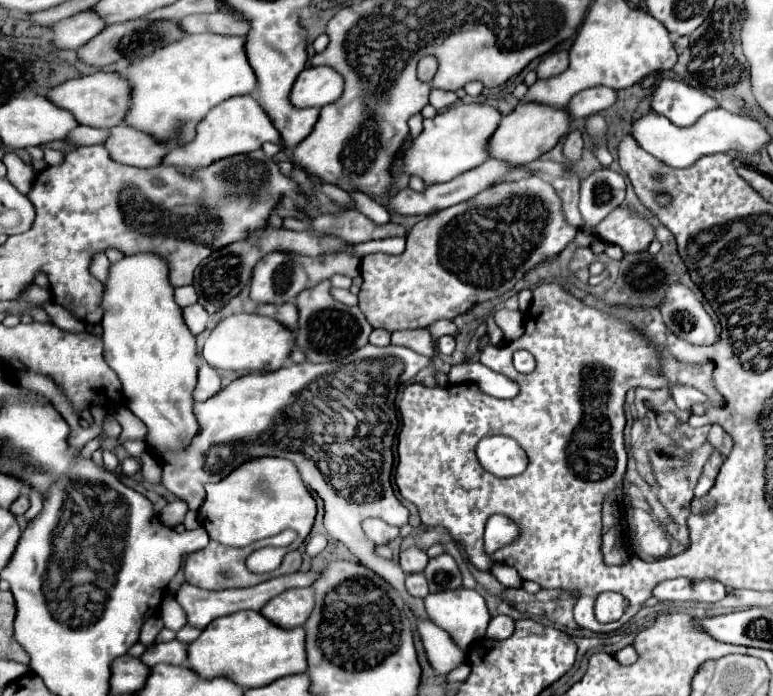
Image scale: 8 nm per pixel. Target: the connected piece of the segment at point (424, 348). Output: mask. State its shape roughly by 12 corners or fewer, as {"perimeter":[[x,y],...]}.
{"perimeter":[[428,328],[400,330],[392,344],[432,356],[432,336]]}

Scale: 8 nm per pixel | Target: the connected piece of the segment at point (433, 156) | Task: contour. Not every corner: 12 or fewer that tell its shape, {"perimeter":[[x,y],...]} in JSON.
{"perimeter":[[460,104],[424,120],[404,170],[428,186],[488,160],[502,114]]}

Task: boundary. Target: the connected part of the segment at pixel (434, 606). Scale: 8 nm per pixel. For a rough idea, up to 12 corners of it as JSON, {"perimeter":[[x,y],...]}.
{"perimeter":[[470,588],[428,594],[430,620],[460,648],[490,622],[484,598]]}

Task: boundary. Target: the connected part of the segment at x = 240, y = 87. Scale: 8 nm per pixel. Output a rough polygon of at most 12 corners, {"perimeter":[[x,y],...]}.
{"perimeter":[[188,34],[138,64],[126,124],[190,142],[250,94],[244,36]]}

